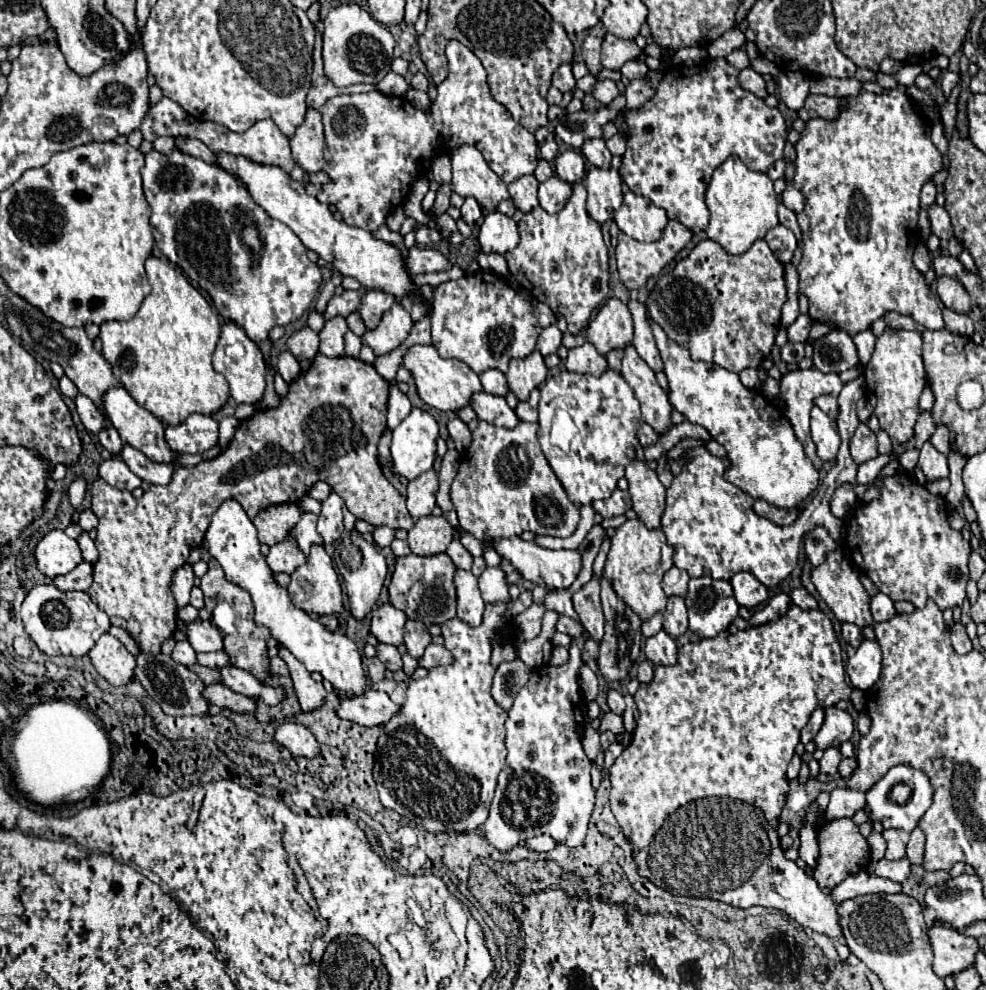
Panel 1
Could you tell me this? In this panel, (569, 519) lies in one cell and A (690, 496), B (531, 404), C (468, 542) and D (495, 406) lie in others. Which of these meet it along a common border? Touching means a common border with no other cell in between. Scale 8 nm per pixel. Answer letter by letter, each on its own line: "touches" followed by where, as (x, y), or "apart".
A: apart
B: touches (528, 422)
C: touches (474, 538)
D: touches (499, 425)

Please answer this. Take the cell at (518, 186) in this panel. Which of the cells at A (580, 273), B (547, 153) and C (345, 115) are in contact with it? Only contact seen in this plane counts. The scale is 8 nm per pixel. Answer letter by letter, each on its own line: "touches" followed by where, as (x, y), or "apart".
A: touches (531, 208)
B: apart
C: touches (520, 177)

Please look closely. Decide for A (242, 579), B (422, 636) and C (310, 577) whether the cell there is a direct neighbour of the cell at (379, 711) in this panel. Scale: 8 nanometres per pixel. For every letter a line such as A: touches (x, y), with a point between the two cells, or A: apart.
A: touches (354, 694)
B: apart
C: apart

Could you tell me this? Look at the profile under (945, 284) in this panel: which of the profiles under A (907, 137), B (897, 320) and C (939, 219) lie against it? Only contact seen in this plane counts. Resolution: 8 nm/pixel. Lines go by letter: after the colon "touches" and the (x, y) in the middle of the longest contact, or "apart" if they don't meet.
A: touches (939, 299)
B: apart
C: apart

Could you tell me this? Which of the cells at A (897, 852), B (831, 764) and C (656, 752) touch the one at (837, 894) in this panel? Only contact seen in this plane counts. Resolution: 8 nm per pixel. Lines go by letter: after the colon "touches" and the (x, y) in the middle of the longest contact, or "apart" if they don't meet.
A: apart
B: apart
C: touches (832, 899)

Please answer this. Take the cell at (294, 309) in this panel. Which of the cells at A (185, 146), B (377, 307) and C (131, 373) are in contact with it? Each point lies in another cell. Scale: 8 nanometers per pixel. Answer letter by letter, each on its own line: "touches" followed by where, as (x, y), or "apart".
A: touches (194, 156)
B: apart
C: touches (194, 284)

